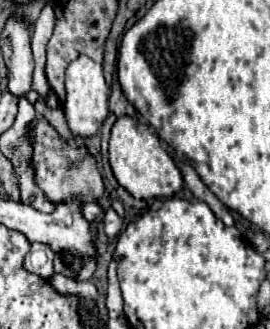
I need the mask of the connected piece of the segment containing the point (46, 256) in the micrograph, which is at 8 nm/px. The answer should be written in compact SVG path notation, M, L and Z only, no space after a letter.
M33 242L31 250L25 256L25 268L49 280L53 276L53 250L47 244Z

